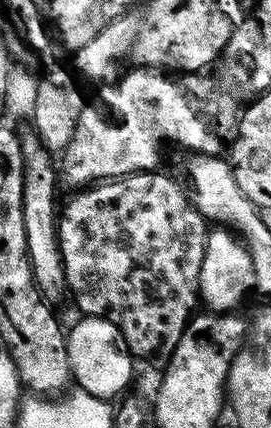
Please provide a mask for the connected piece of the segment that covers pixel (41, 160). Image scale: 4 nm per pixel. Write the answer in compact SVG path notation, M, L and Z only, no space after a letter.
M36 142L25 143L23 147L25 161L25 184L21 194L21 208L23 209L23 221L25 222L25 233L27 245L29 246L29 260L33 266L33 280L41 291L41 296L50 305L58 305L67 299L67 284L65 282L65 265L61 262L61 249L57 246L57 219L55 211L53 215L53 185L57 183L55 163L53 163L44 150L39 149Z

